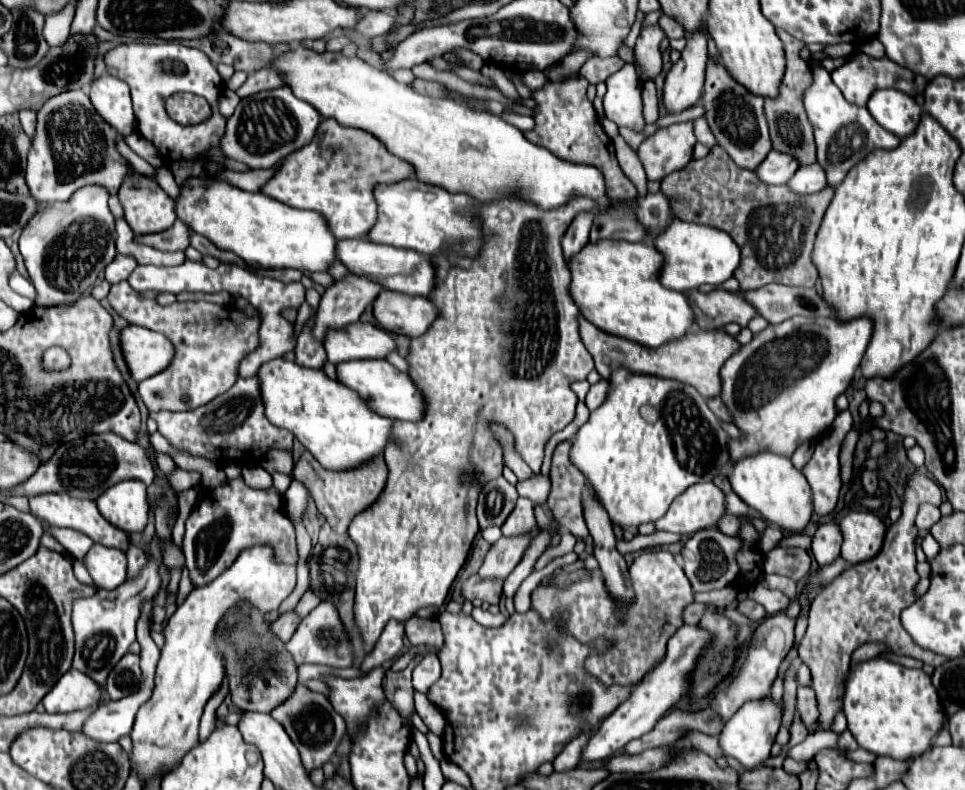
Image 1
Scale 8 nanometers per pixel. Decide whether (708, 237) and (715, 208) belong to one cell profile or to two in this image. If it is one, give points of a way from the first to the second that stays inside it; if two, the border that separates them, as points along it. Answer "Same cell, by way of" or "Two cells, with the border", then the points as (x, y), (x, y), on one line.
Two cells, with the border (674, 216), (686, 222), (723, 230), (732, 237), (732, 240), (736, 242), (740, 249), (740, 263), (736, 270), (734, 270), (732, 277)

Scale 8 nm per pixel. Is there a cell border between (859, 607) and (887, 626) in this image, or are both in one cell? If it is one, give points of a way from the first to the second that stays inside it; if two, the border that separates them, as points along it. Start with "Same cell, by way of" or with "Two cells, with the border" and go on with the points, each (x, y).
Same cell, by way of (870, 623)

